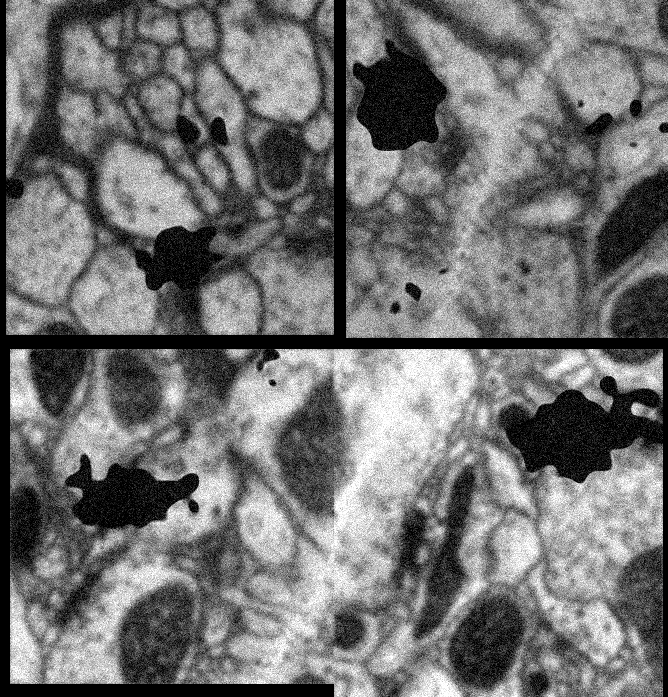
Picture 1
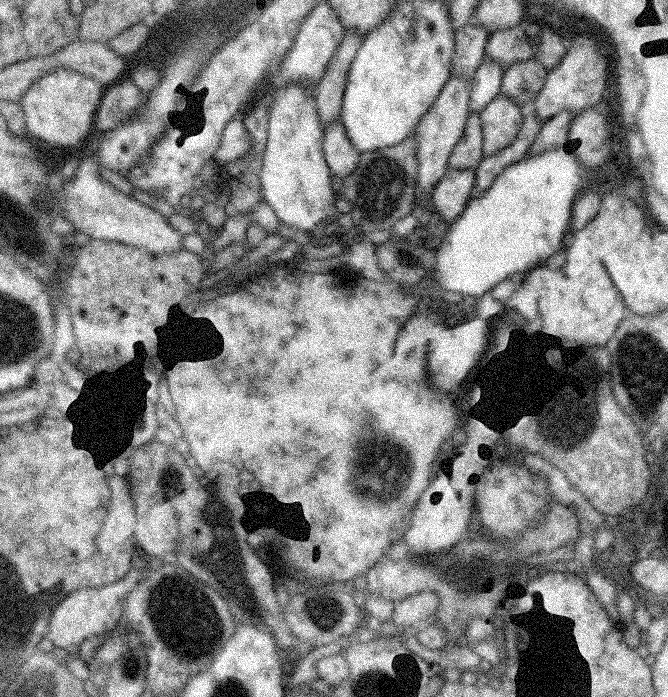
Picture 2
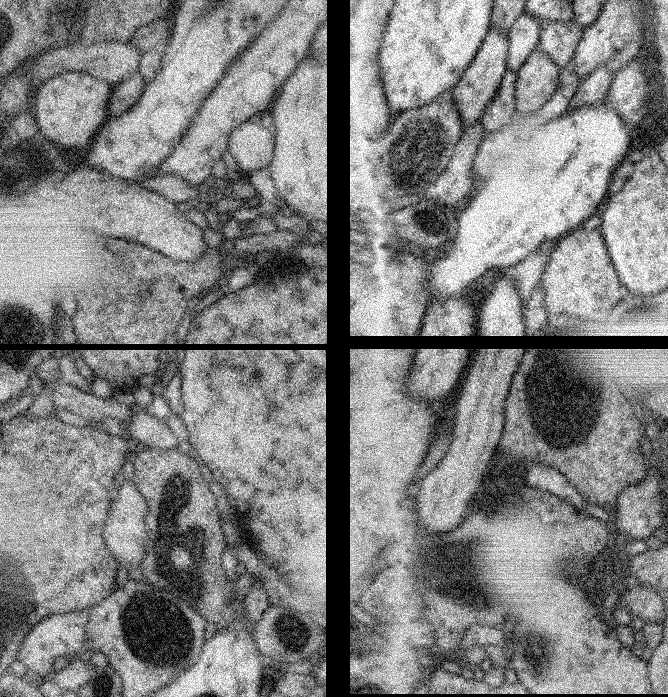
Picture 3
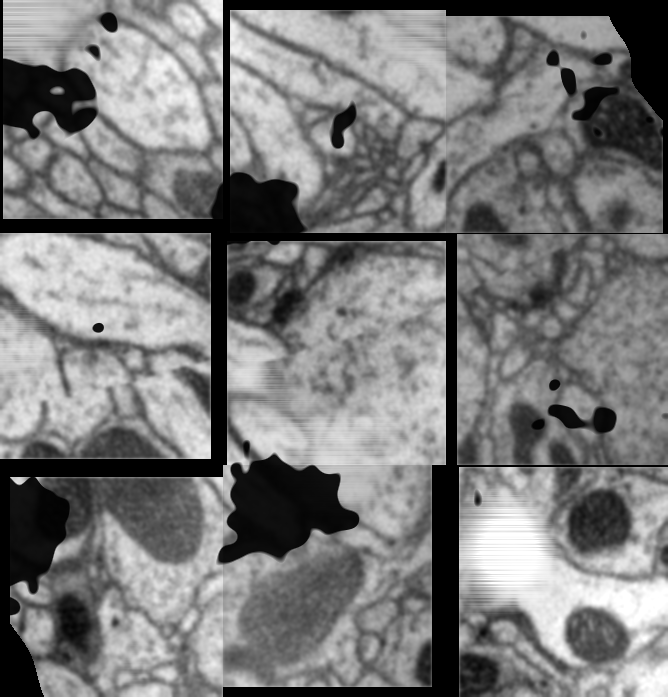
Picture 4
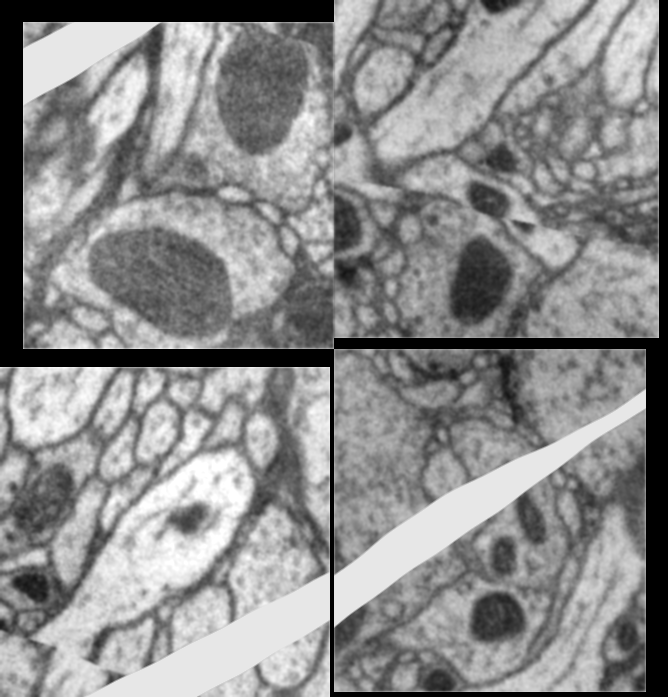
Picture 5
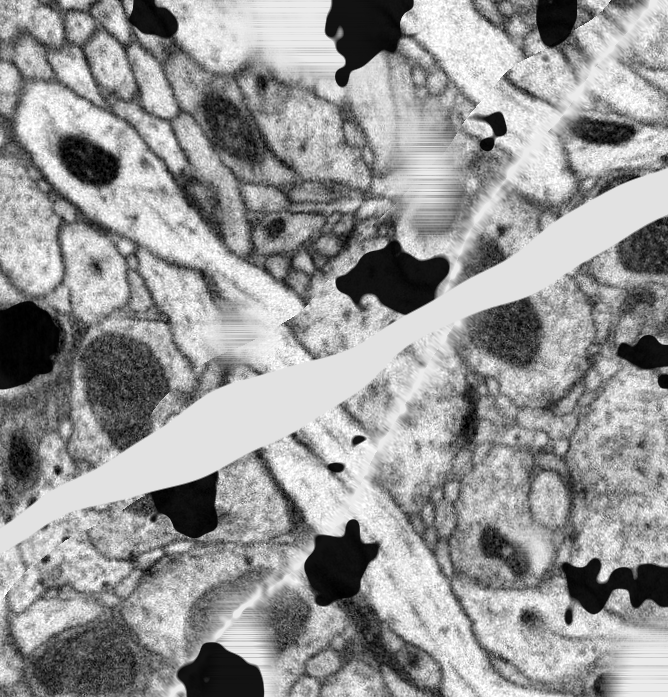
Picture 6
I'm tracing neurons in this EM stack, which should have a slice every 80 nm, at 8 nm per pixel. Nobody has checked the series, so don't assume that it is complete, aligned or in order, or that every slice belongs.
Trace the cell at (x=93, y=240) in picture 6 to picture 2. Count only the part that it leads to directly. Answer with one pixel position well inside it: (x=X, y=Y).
(x=579, y=304)

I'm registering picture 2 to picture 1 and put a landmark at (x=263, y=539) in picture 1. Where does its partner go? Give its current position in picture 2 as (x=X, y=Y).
(x=434, y=552)

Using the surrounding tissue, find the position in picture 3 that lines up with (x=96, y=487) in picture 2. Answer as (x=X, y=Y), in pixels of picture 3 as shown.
(x=105, y=491)

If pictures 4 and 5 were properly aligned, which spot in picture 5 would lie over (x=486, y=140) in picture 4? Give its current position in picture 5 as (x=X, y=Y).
(x=410, y=180)

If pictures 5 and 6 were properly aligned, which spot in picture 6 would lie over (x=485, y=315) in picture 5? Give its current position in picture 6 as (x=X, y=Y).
(x=501, y=347)

